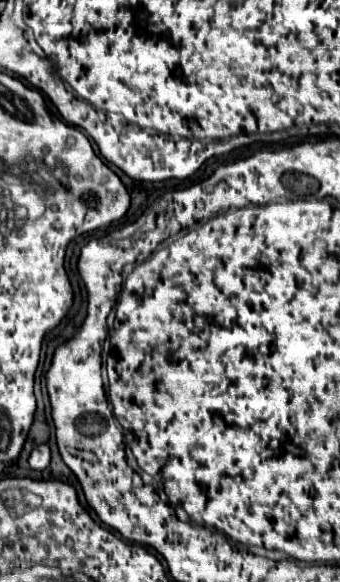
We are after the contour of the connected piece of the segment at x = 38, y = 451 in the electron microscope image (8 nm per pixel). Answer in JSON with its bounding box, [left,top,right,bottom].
[30,444,50,470]

